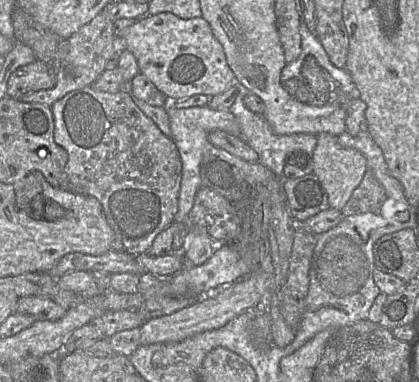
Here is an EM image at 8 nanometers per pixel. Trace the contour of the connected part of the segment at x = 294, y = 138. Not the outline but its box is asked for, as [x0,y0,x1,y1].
[229,79,317,177]

